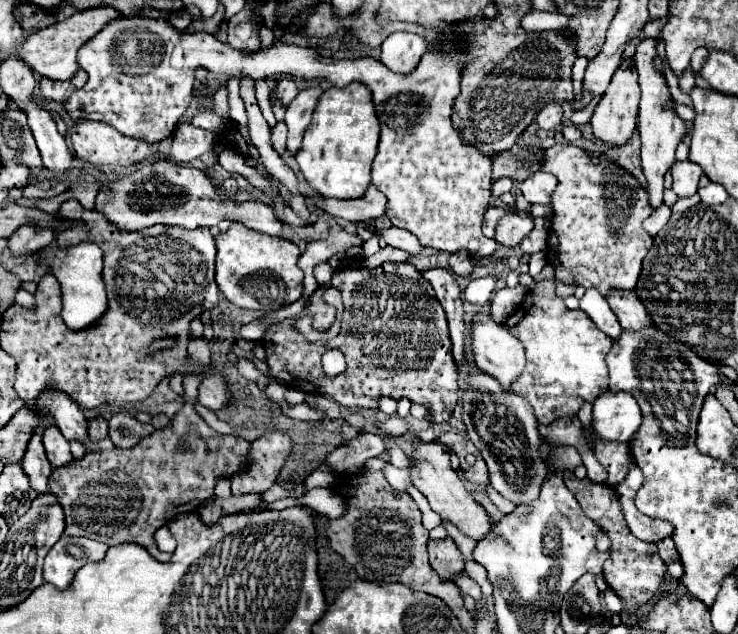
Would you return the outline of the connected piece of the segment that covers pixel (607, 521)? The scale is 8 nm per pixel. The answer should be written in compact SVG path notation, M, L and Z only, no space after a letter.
M564 471L564 483L572 491L572 495L578 499L584 515L588 519L592 519L594 523L598 523L598 527L602 527L608 533L612 547L610 547L610 557L606 559L606 563L602 567L604 579L610 585L610 589L622 599L624 613L628 617L632 617L640 605L654 599L654 595L658 593L658 585L664 579L666 565L658 555L658 547L652 543L644 543L644 541L636 539L628 531L624 515L620 511L620 501L618 501L618 495L614 489L610 489L608 485L594 485L588 477L576 479L572 471Z

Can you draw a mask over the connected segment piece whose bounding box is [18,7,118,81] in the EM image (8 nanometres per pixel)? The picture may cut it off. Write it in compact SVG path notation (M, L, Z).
M94 7L94 9L86 9L86 11L76 11L66 21L58 21L50 27L44 27L44 29L32 33L26 39L26 43L20 45L18 59L22 59L22 63L26 67L30 67L30 71L36 71L42 77L48 77L52 81L66 81L78 71L78 63L76 63L78 49L88 39L92 39L106 23L110 23L116 17L118 17L118 11L112 7Z

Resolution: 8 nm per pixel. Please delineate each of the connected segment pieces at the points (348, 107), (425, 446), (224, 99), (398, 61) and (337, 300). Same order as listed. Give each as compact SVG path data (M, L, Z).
M350 83L344 89L326 89L312 113L312 121L304 133L304 147L296 161L308 185L322 197L358 199L370 185L370 169L378 151L380 123L374 111L372 93L362 83Z
M418 441L418 443L414 443L410 461L414 465L412 475L410 475L412 485L428 499L432 511L436 511L442 519L452 521L464 535L468 535L476 541L490 533L492 521L490 521L488 513L484 511L484 507L480 503L474 501L474 497L466 491L460 475L450 467L450 451L444 445Z
M224 87L212 95L212 107L220 117L228 117L228 91Z
M396 33L390 35L382 43L382 57L380 61L394 73L410 73L420 63L422 55L428 51L426 41L420 35L412 33Z
M328 287L328 289L324 291L324 299L326 299L328 303L332 303L332 305L338 309L338 317L342 317L344 305L342 297L340 297L340 291L338 291L338 289L334 289L334 287Z

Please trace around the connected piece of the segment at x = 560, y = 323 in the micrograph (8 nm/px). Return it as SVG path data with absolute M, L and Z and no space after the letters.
M540 281L534 291L524 297L524 303L504 323L504 327L520 339L526 351L526 367L512 389L528 399L534 407L538 423L550 425L552 421L576 415L582 403L594 403L608 389L606 355L612 339L602 333L592 319L580 309L562 311L562 299L556 295L556 281Z

